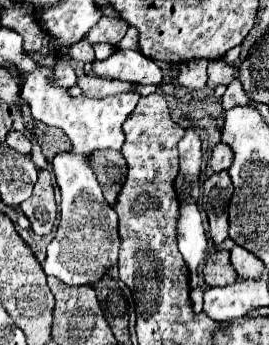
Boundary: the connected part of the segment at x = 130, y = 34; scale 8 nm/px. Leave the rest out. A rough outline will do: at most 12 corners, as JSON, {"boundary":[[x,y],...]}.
{"boundary":[[129,27],[118,48],[139,52],[137,29]]}

